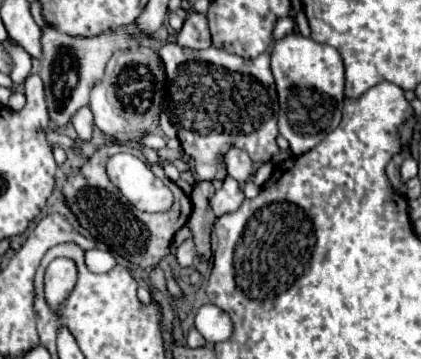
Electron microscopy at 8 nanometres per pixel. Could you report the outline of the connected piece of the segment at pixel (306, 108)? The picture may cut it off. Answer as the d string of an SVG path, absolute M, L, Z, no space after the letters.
M294 31L272 43L270 69L278 89L280 135L286 137L294 155L302 155L316 147L340 123L344 107L342 57L334 47L316 43Z

